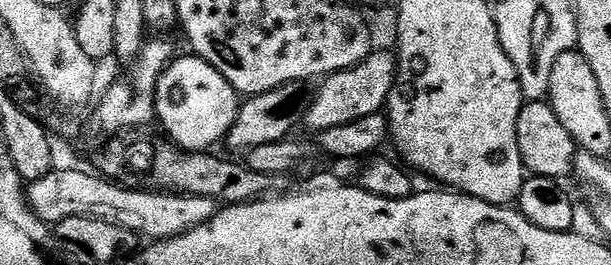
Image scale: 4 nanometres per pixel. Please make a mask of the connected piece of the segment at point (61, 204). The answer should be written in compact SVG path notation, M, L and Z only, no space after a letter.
M80 167L71 170L49 171L46 176L32 181L27 188L27 203L46 226L63 222L67 218L91 218L102 220L125 228L129 232L137 233L138 237L150 236L150 241L169 240L173 236L183 234L195 226L210 220L219 210L217 201L206 196L187 196L184 194L170 194L164 190L148 190L149 192L136 192L133 188L120 188L120 183L114 182L100 174L92 176L89 172L81 172Z

